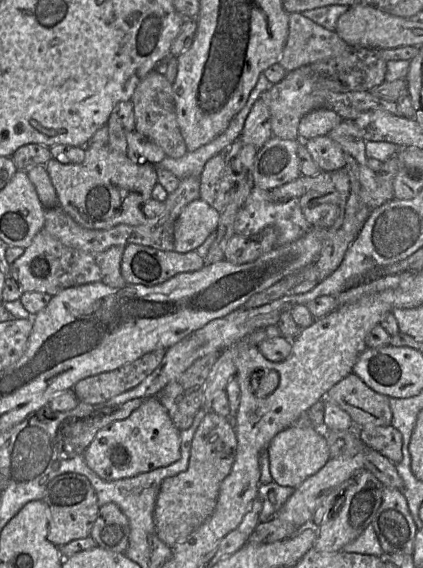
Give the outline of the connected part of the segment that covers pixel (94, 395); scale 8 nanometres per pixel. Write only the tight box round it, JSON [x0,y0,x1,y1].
[71,349,164,405]

